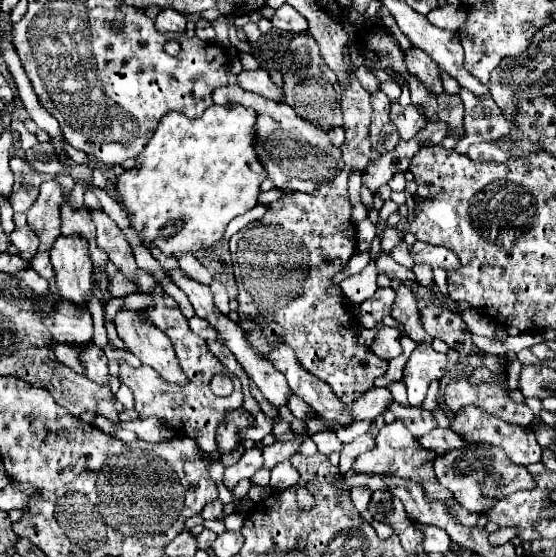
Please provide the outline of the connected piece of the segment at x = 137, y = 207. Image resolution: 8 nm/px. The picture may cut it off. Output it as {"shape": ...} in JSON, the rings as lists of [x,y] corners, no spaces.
{"shape":[[[212,104],[200,118],[188,118],[180,112],[168,112],[154,130],[146,148],[136,158],[136,166],[118,176],[116,192],[120,204],[130,210],[128,218],[140,232],[142,240],[156,244],[162,252],[198,252],[214,246],[232,218],[254,208],[260,194],[260,184],[266,180],[266,170],[252,148],[256,134],[256,110],[240,104]]]}

